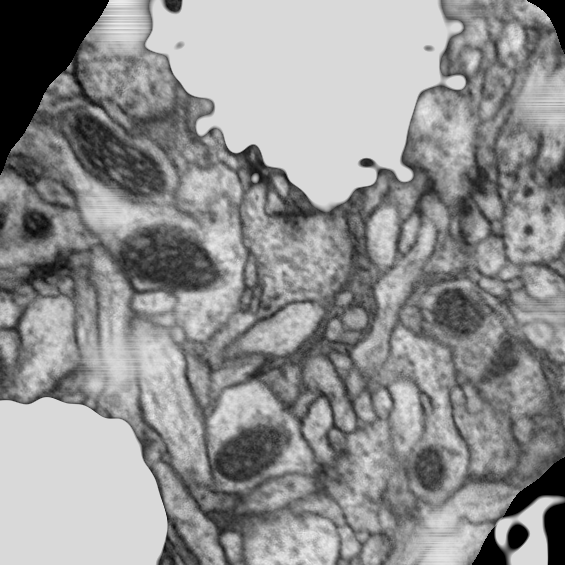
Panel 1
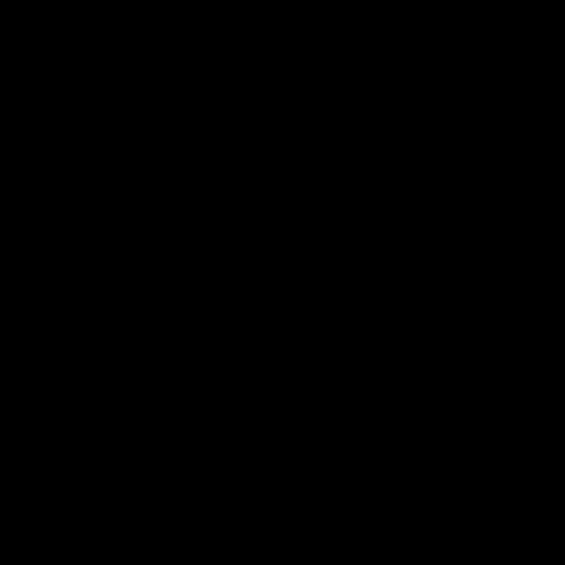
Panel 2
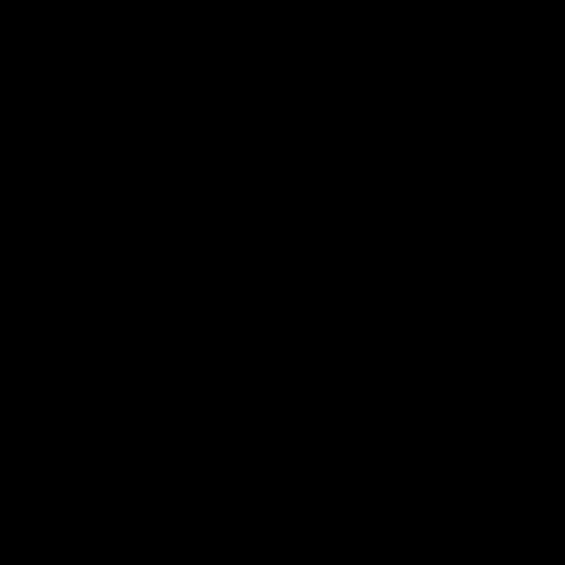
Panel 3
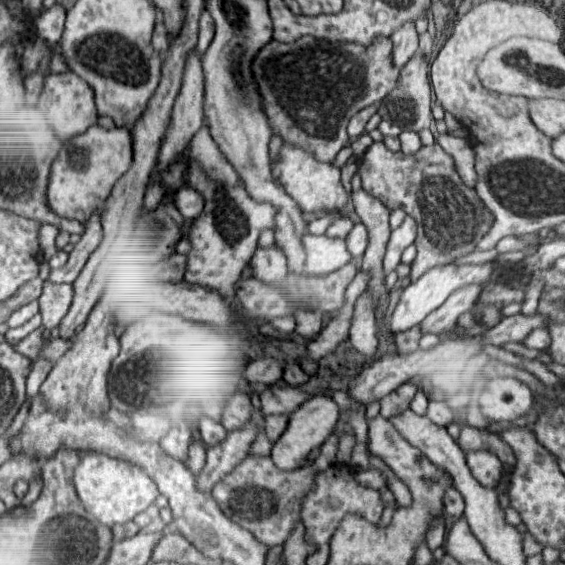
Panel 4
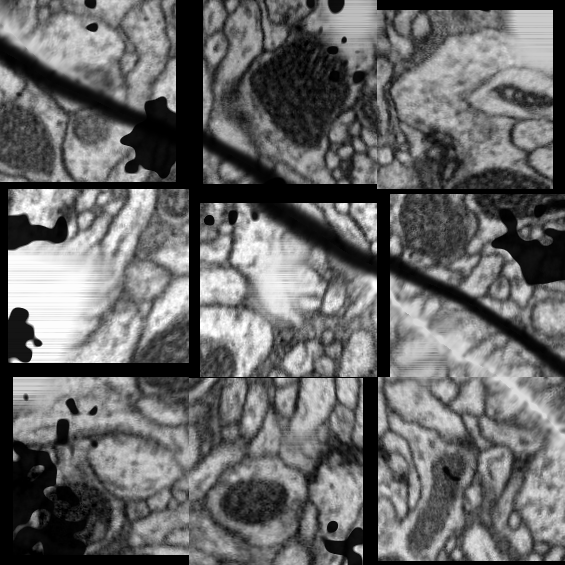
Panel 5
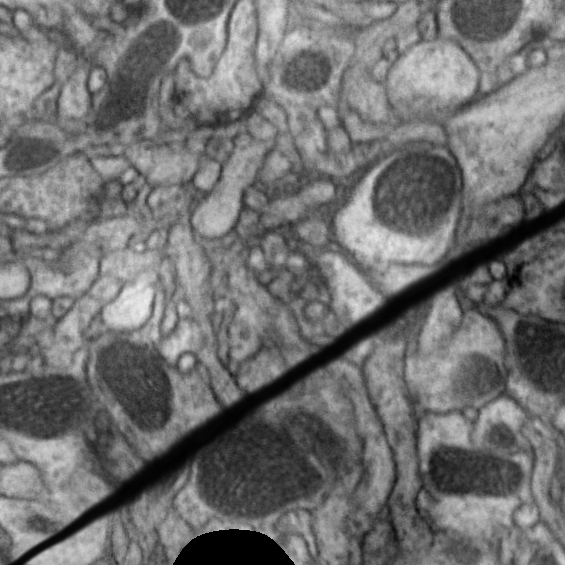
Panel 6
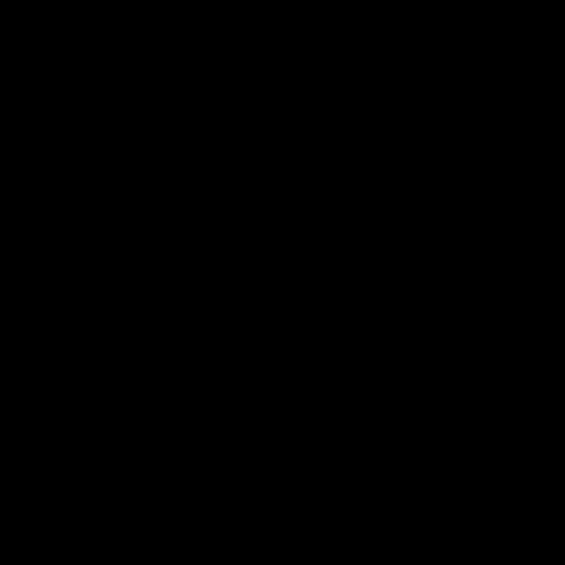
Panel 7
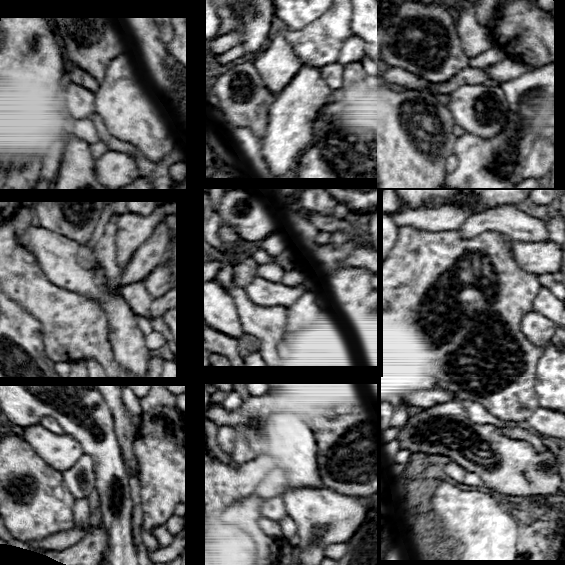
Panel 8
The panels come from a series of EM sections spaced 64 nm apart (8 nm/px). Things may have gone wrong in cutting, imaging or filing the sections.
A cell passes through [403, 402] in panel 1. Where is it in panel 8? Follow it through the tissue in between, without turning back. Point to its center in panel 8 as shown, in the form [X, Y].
[217, 309]

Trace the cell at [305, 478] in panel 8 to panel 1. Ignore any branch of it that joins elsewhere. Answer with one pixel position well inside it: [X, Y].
[382, 228]

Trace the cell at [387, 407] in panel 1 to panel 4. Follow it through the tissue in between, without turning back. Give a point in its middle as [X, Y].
[274, 425]

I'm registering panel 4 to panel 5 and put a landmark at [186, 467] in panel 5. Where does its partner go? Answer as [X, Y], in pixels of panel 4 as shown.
[164, 483]

